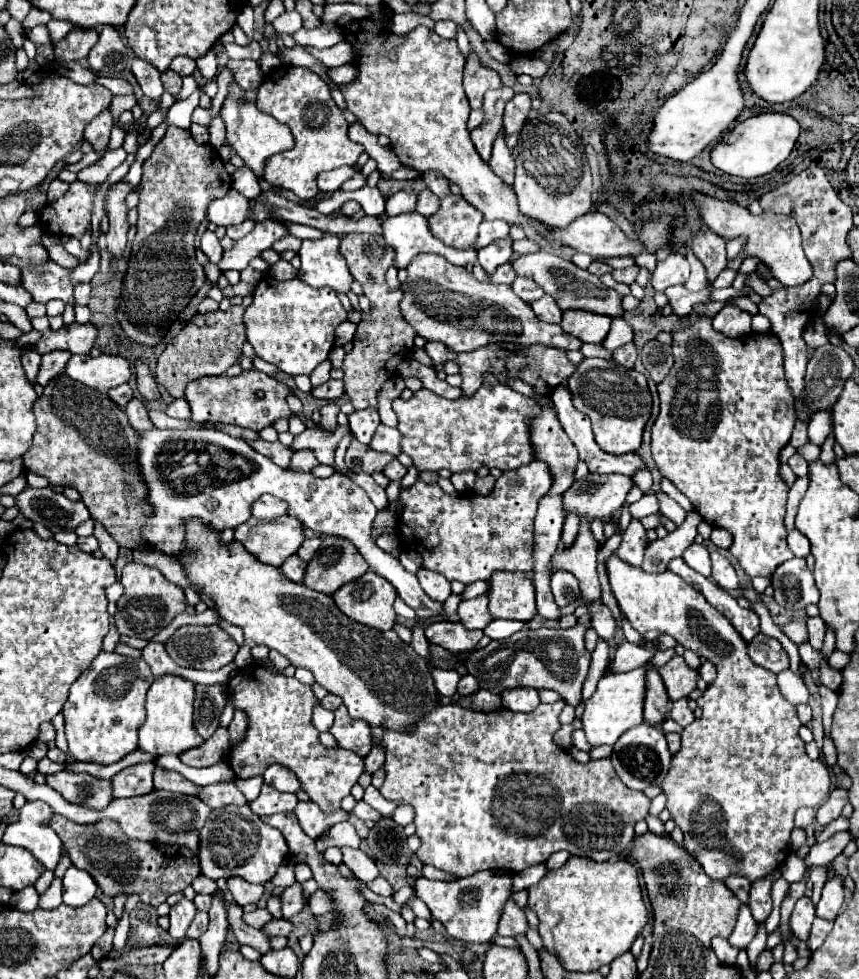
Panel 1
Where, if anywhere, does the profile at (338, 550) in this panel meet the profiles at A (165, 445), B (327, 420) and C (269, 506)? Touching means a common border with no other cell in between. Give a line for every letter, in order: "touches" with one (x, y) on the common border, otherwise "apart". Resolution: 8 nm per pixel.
A: touches (352, 545)
B: apart
C: apart

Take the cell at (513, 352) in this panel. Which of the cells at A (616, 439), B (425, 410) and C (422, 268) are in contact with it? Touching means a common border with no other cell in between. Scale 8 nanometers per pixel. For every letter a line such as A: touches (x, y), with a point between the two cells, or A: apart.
A: touches (570, 375)
B: touches (474, 392)
C: touches (495, 343)

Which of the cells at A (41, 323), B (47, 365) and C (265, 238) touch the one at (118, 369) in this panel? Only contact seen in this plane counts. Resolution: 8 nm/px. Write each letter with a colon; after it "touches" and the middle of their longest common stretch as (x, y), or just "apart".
A: touches (80, 354)
B: touches (66, 362)
C: apart

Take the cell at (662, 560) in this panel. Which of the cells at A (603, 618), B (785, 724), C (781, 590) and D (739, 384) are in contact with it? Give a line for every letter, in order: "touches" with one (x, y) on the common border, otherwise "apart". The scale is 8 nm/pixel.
A: apart
B: touches (652, 572)
C: apart
D: touches (698, 513)

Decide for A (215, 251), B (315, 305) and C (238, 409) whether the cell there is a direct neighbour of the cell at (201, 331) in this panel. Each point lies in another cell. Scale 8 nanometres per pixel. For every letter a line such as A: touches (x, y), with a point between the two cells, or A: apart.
A: apart
B: touches (244, 325)
C: touches (201, 377)

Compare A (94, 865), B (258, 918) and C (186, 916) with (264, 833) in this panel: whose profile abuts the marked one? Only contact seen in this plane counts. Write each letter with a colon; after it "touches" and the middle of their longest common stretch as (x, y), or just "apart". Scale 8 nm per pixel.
A: touches (199, 864)
B: apart
C: apart

